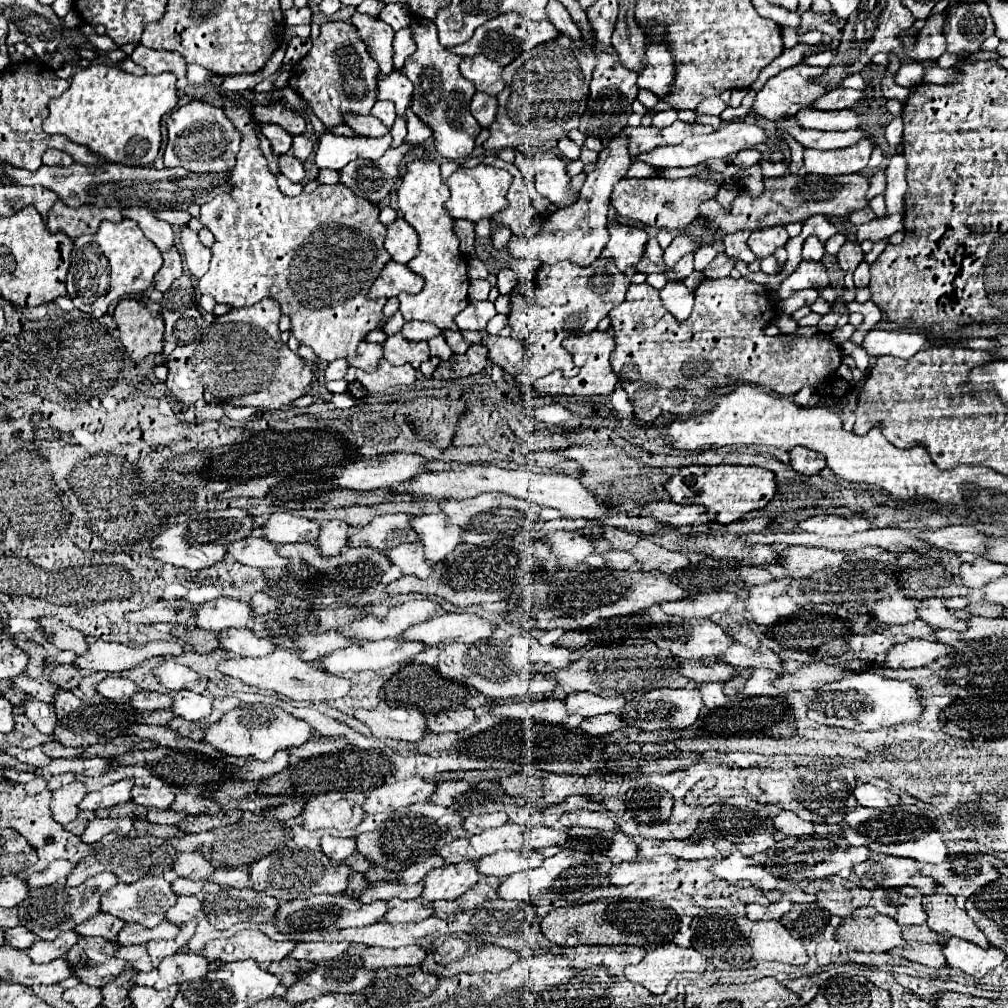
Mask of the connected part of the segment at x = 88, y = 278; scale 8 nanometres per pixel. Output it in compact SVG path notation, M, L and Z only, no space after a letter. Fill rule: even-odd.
M103 221L95 235L83 235L75 239L71 269L67 275L67 295L79 311L87 313L93 319L99 319L107 313L111 301L117 301L127 295L139 295L149 289L161 265L163 257L159 249L143 235L137 221Z

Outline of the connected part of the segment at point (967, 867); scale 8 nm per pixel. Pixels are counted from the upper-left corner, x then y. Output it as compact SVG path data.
M949 857L939 865L921 865L921 873L935 879L949 895L971 897L979 887L995 881L999 877L997 869L983 859Z

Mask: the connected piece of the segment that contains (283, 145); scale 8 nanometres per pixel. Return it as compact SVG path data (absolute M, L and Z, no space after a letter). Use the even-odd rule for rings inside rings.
M261 125L261 133L269 139L271 149L273 149L273 153L275 153L277 157L289 153L293 137L291 137L289 133L285 133L285 129L281 129L279 125Z

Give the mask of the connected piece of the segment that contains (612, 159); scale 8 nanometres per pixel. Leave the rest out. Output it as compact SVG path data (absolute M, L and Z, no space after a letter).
M617 135L611 139L611 145L607 145L597 159L597 167L587 175L585 185L581 187L577 203L571 205L571 209L559 209L555 211L549 221L543 223L543 231L535 237L511 237L509 243L509 253L515 259L525 259L525 257L537 257L543 263L555 263L561 259L567 259L575 265L587 267L591 265L601 251L605 249L609 241L607 233L607 207L609 207L609 197L611 189L617 181L621 181L631 167L631 157L625 145L625 135Z

